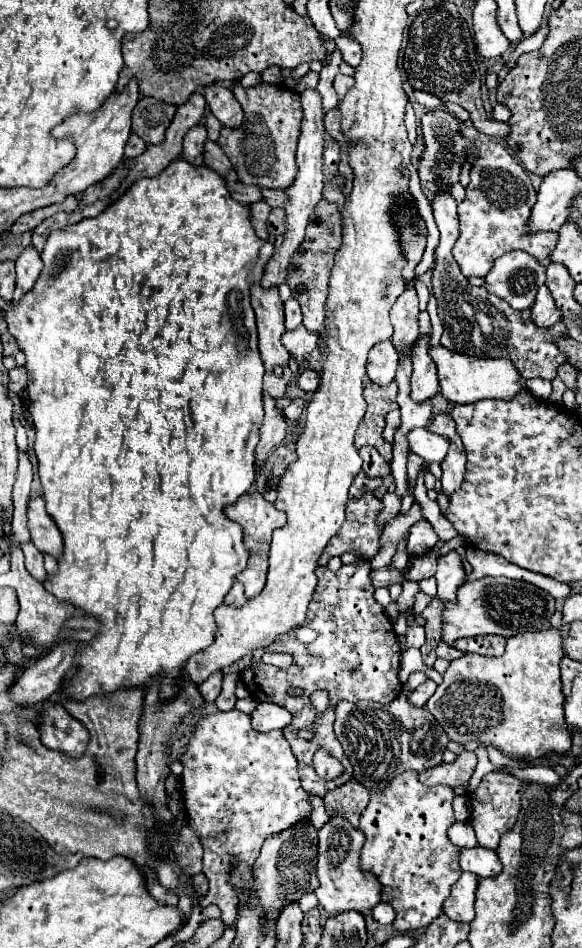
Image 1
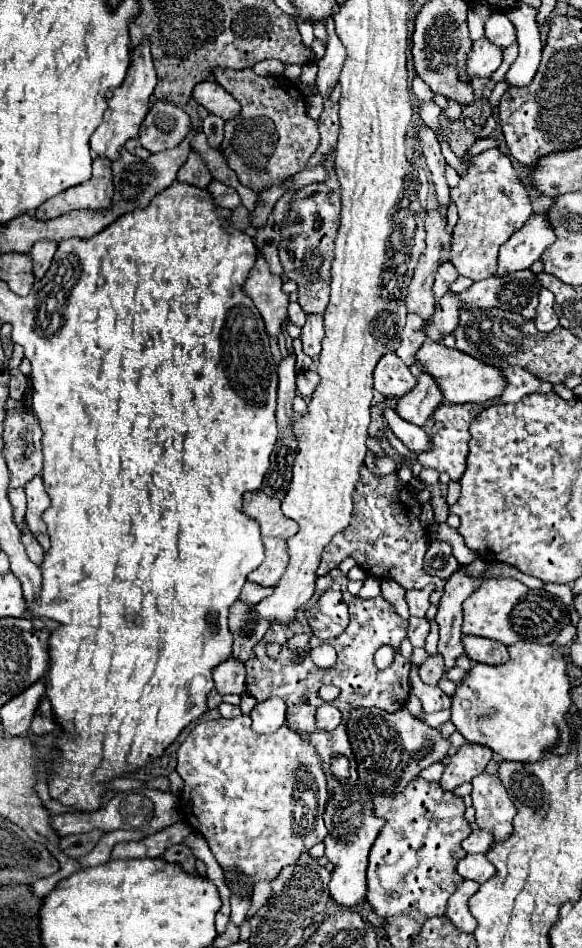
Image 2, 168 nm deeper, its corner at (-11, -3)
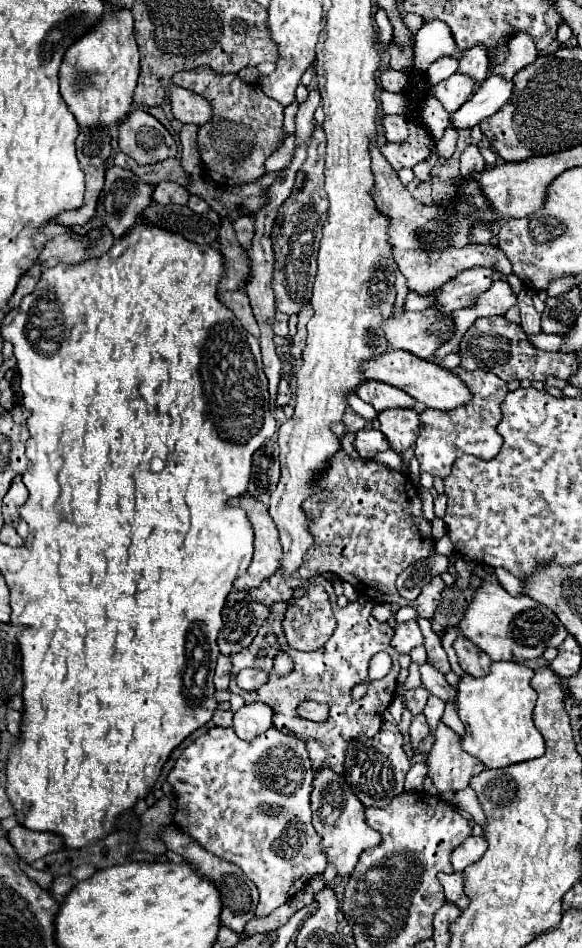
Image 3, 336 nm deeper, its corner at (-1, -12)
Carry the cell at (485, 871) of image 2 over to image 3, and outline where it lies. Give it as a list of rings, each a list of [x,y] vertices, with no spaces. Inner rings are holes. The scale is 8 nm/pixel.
[[[452,872],[452,874],[438,874],[438,880],[444,888],[446,900],[458,904],[462,910],[468,906],[468,896],[464,894],[464,882],[462,882],[462,872]]]

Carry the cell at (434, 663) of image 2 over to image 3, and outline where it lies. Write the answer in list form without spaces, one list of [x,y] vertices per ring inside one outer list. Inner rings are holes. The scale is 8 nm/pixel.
[[[420,686],[410,690],[410,696],[406,696],[406,704],[412,710],[412,714],[420,714],[424,710],[424,706],[426,706],[426,700],[428,700],[428,694]]]

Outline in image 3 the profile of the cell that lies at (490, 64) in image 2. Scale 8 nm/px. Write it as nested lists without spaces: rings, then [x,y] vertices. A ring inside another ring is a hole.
[[[454,72],[450,78],[436,84],[434,96],[444,104],[448,112],[454,112],[458,110],[458,106],[462,106],[462,102],[466,102],[466,98],[470,98],[470,94],[474,94],[474,90],[474,78],[470,78],[468,74]]]

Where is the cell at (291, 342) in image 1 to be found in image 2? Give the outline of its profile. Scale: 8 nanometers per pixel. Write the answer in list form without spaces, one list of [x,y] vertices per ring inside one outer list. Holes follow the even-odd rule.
[[[310,313],[306,317],[306,325],[302,327],[302,345],[304,345],[304,353],[308,357],[316,357],[320,355],[320,343],[324,337],[324,327],[322,327],[322,315],[320,313]]]

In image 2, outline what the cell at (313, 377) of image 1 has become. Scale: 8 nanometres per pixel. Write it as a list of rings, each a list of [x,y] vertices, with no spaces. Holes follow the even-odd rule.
[[[300,371],[298,377],[296,377],[296,389],[302,397],[310,397],[312,395],[312,389],[316,387],[316,371]]]

